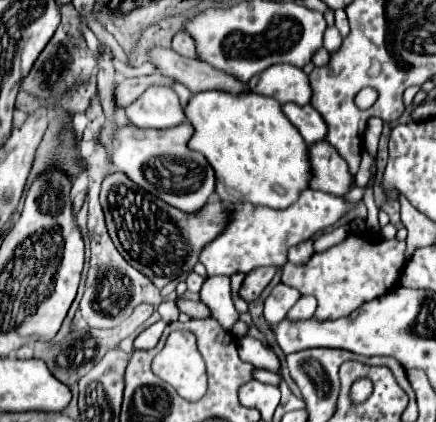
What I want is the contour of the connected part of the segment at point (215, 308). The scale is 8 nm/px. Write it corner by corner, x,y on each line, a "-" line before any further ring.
208,277
200,291
200,299
206,307
210,307
212,319
216,319
224,331
232,333
232,325
238,321
238,311
232,303
230,277

